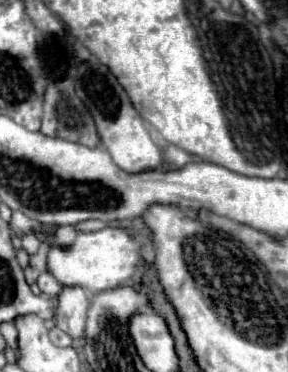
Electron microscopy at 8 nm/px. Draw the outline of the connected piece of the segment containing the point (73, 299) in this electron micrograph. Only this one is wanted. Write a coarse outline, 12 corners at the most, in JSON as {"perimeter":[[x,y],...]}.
{"perimeter":[[63,287],[55,325],[69,337],[83,337],[89,293]]}

